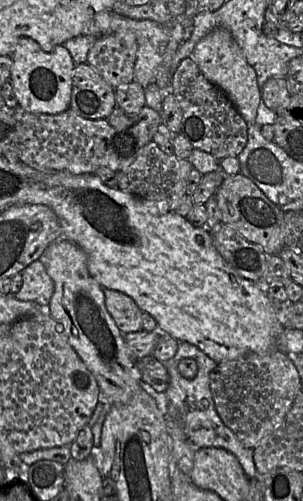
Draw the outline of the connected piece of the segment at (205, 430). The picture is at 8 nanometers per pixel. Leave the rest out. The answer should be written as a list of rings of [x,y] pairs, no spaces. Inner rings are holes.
[[[179,342],[176,354],[165,365],[170,377],[165,395],[171,405],[171,420],[175,419],[182,426],[191,446],[195,449],[204,447],[223,448],[237,458],[249,478],[260,477],[255,467],[253,449],[244,446],[234,432],[223,423],[217,413],[210,388],[210,375],[217,367],[217,363],[195,345],[188,342]],[[183,358],[192,358],[197,363],[198,371],[192,379],[183,377],[178,370],[178,362]]]

